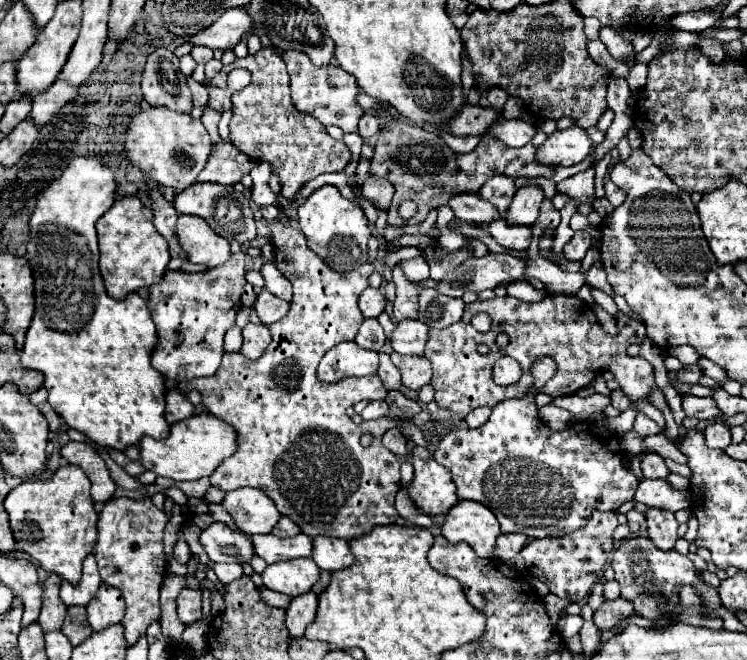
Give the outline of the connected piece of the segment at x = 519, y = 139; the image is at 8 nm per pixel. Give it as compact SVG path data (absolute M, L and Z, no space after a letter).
M501 120L501 124L493 124L493 128L489 128L487 132L487 136L493 136L495 140L501 140L503 144L513 148L521 148L531 142L533 134L535 128L525 120Z

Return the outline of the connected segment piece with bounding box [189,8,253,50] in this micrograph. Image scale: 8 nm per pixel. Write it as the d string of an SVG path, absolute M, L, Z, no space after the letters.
M231 8L217 20L217 24L211 24L209 28L191 36L189 44L191 46L209 46L213 50L215 48L231 50L239 44L239 40L251 26L253 24L243 8Z

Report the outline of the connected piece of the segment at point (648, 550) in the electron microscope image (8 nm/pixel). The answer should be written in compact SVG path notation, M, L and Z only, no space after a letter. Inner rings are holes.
M639 536L639 538L621 540L619 548L615 548L615 552L613 552L611 566L615 570L615 580L621 584L621 598L631 600L635 604L635 612L639 616L657 620L659 626L667 624L667 622L661 622L661 618L667 612L671 612L679 602L679 598L673 598L675 584L693 584L703 598L703 606L709 606L709 608L721 606L721 600L717 600L717 590L701 582L697 570L693 568L693 562L687 556L679 554L675 548L659 550L651 538ZM655 594L661 594L665 598L649 598Z

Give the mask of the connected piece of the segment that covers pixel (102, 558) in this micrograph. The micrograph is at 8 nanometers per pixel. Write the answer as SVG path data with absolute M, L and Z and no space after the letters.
M113 498L105 502L103 510L99 512L97 544L93 552L99 564L101 580L123 592L127 612L121 624L125 626L127 644L137 642L137 638L145 634L147 626L153 620L159 620L161 614L159 588L167 576L167 562L163 554L163 534L167 522L167 514L149 500Z

